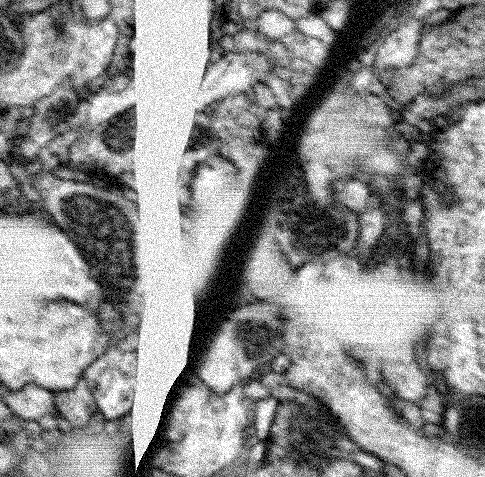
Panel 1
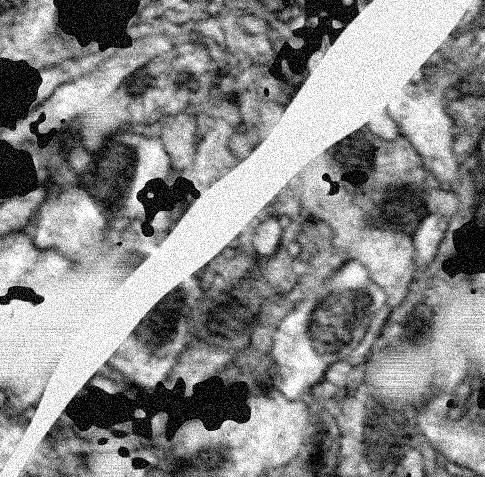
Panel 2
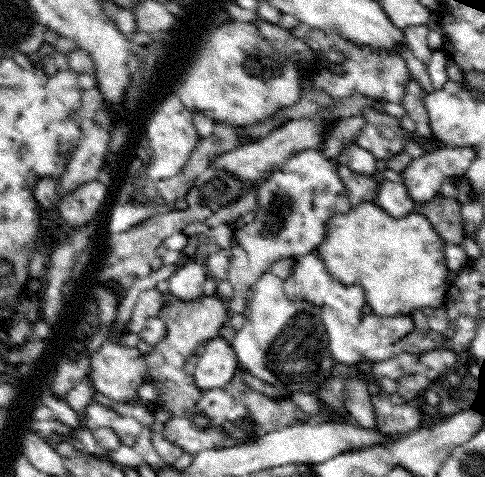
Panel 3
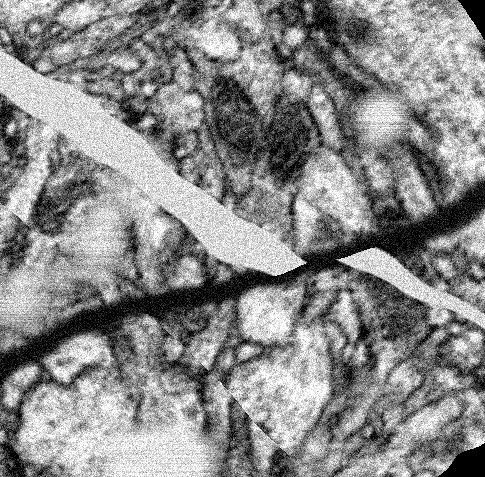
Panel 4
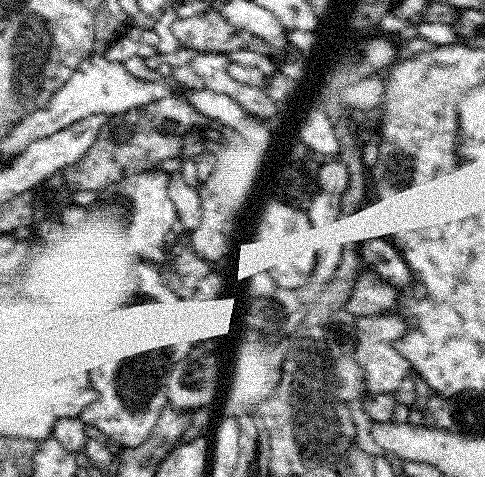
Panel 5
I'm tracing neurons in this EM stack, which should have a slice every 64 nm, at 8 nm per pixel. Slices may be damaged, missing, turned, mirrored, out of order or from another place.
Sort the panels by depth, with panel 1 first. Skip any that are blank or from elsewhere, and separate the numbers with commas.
1, 4, 3, 2, 5

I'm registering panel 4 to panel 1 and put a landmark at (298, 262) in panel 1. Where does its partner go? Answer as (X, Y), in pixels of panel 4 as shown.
(289, 198)

